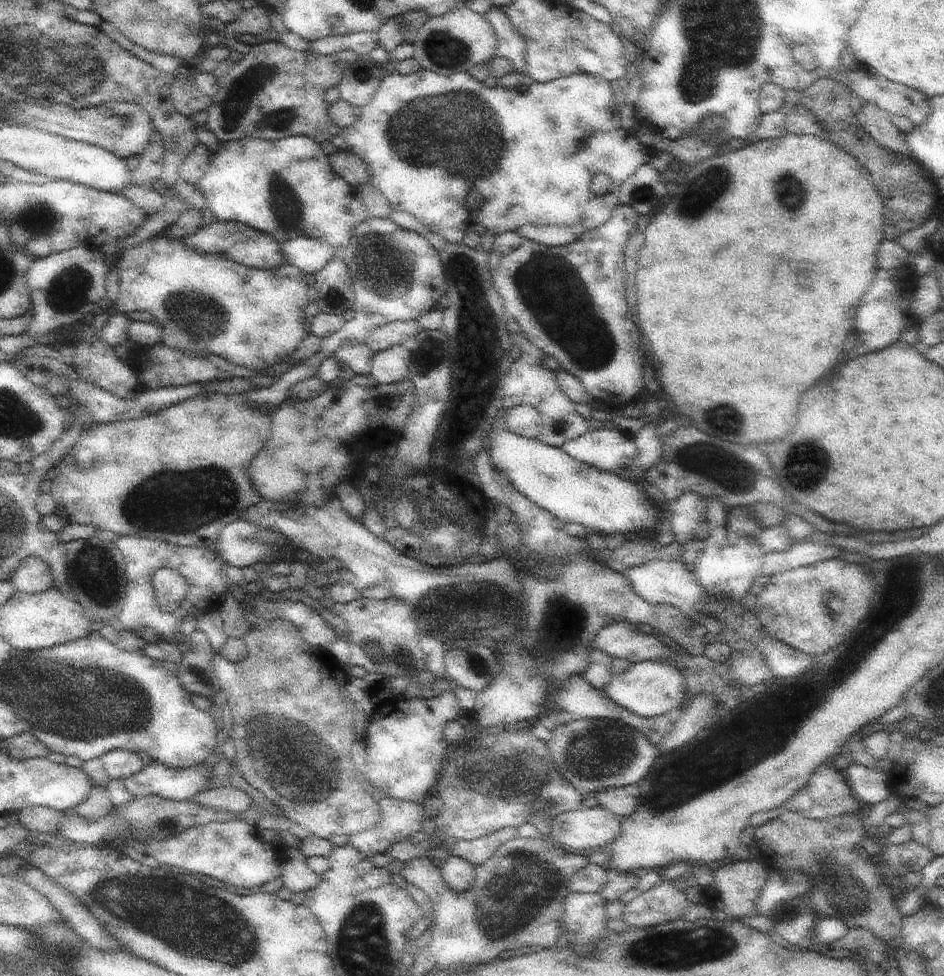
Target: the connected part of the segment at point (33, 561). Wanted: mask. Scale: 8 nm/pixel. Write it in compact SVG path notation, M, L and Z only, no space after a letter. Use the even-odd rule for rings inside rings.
M27 556L15 570L10 580L19 591L25 593L41 593L55 586L50 566L37 556Z

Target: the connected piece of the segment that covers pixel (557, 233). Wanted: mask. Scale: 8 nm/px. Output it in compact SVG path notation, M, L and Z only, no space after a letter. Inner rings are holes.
M522 225L516 231L527 239L548 246L566 246L580 238L580 231L571 226Z

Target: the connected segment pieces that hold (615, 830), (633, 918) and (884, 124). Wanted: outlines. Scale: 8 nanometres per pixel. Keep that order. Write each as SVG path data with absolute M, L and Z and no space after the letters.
M601 805L558 813L551 822L552 840L574 850L605 850L620 836L622 820Z
M664 879L660 885L656 885L646 892L641 893L632 901L625 904L623 920L633 928L646 928L672 922L681 918L688 912L691 902L684 892L676 888L674 881Z
M863 102L862 109L857 116L862 128L882 147L891 150L901 157L913 158L913 150L905 134L890 121L886 113L877 107L877 104Z

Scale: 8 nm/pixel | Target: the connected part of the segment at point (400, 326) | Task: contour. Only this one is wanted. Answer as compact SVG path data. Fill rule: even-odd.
M392 321L377 326L370 336L365 340L364 344L368 345L375 353L388 350L394 345L402 345L404 340L411 336L416 336L418 331L422 329L418 321Z

